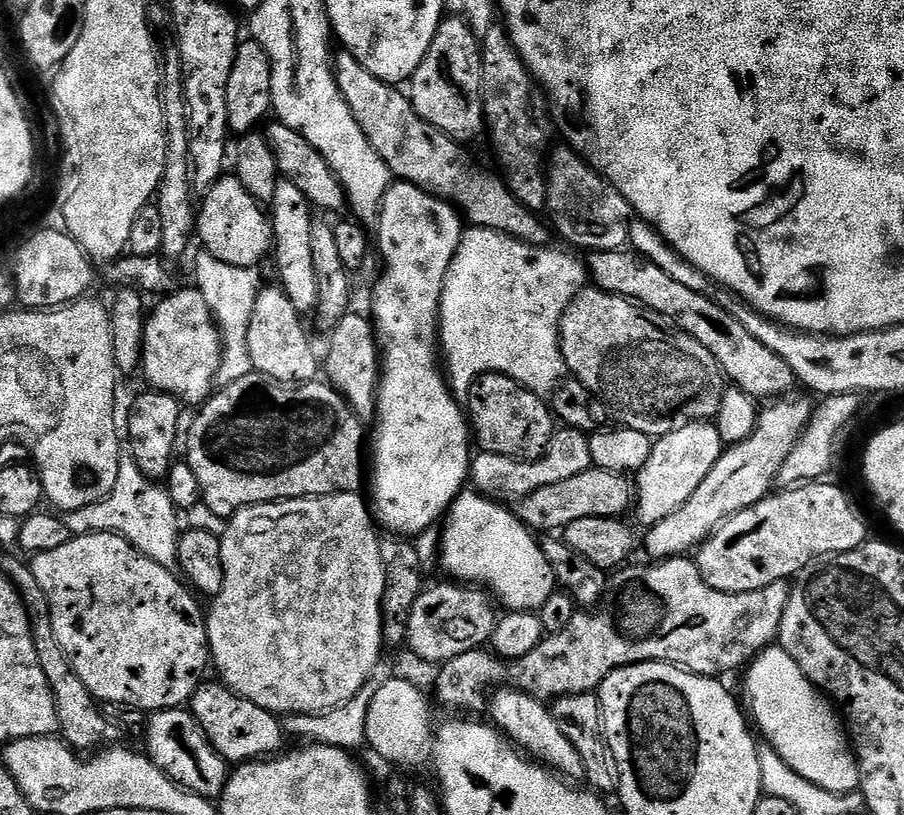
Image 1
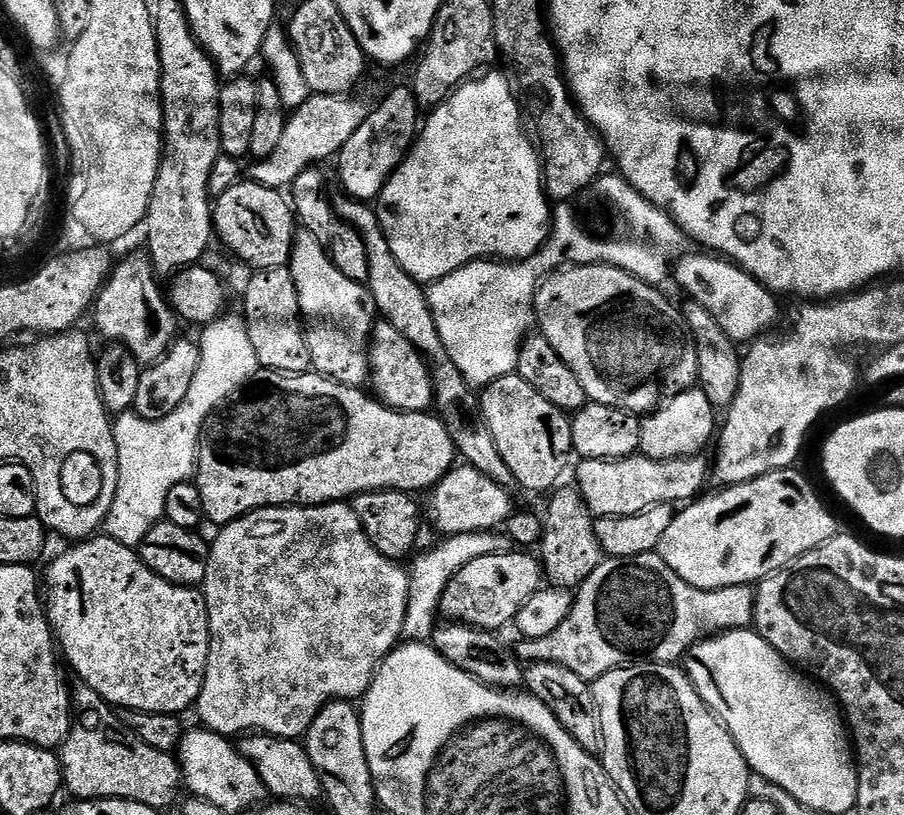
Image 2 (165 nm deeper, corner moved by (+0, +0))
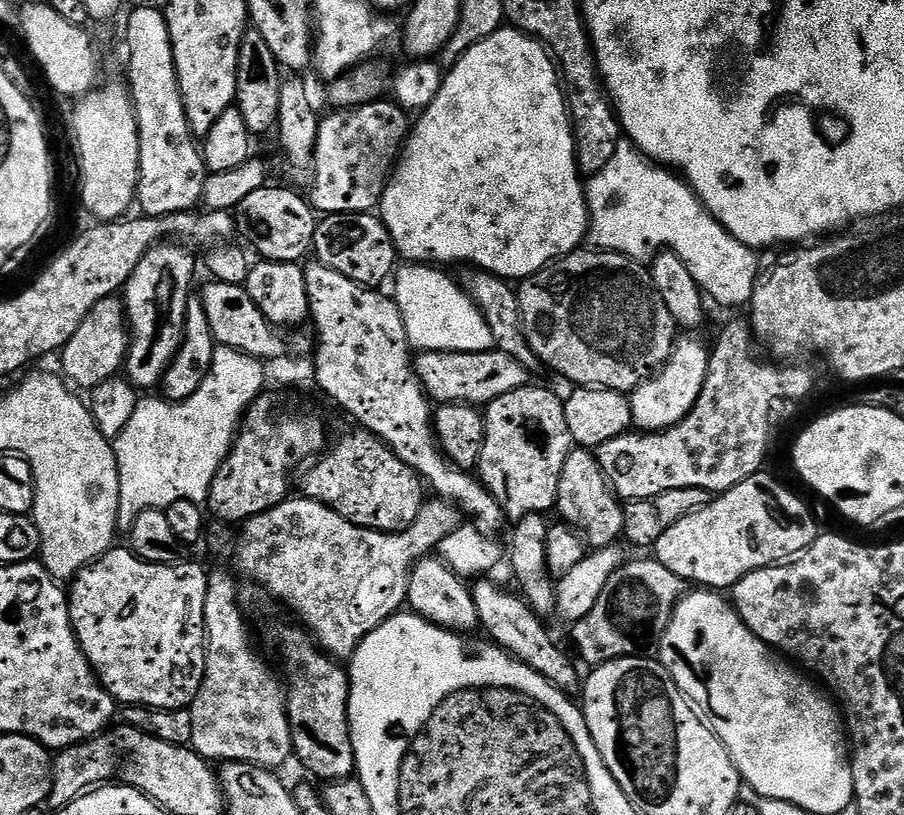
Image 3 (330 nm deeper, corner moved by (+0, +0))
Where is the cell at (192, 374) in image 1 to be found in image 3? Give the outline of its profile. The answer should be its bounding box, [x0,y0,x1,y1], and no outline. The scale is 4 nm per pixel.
[62,295,129,389]

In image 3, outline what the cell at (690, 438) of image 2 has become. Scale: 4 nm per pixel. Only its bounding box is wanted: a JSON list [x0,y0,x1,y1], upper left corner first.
[630,339,709,432]

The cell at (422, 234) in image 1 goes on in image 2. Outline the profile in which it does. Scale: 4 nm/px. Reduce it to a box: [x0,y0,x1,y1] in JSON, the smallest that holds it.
[374,70,553,286]

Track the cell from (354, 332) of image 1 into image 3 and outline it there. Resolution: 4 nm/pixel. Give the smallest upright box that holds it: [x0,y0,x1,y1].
[414,347,530,406]

